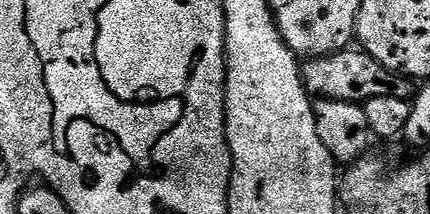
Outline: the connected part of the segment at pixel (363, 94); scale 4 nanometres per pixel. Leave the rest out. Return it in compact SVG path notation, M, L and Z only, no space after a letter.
M344 48L328 54L316 54L302 63L303 87L308 95L320 98L333 98L338 102L362 104L373 96L397 96L410 99L413 94L412 79L397 70L385 68L372 54L362 48Z

